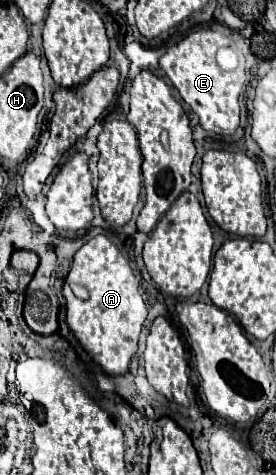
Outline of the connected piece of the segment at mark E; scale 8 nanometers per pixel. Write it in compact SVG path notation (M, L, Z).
M202 28L188 34L178 44L170 46L168 52L160 58L160 68L166 72L170 82L176 86L184 102L198 114L200 126L208 132L230 136L240 124L240 92L246 82L244 66L236 70L222 70L216 62L216 52L222 46L230 46L232 40L216 30Z

